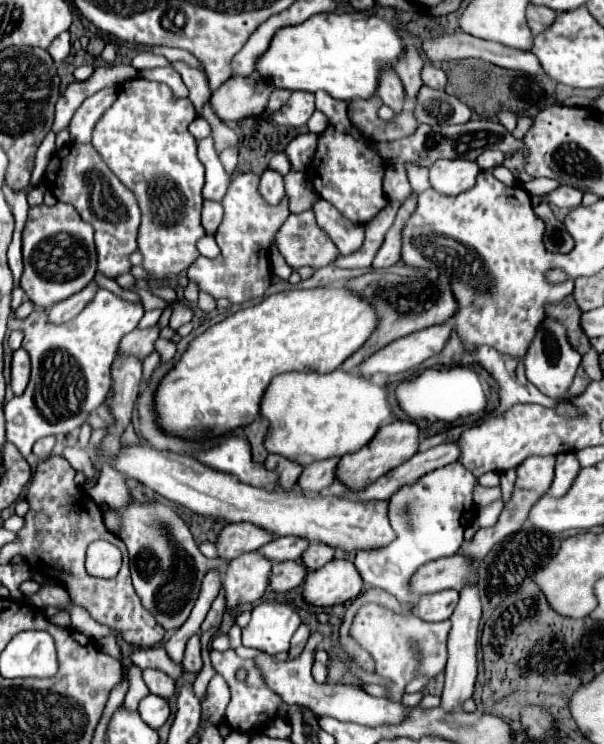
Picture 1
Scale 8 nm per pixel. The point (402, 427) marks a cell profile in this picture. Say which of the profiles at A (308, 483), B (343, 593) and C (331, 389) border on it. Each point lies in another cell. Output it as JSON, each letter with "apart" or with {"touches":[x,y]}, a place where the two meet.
{"A":{"touches":[334,469]},"B":"apart","C":{"touches":[369,441]}}

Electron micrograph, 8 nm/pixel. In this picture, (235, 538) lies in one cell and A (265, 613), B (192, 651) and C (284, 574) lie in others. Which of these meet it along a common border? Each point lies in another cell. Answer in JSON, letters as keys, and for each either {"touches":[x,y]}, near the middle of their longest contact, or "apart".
{"A":"apart","B":"apart","C":"apart"}

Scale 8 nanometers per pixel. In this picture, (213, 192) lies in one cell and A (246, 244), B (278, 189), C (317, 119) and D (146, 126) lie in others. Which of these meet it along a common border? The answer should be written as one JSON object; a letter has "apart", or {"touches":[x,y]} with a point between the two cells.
{"A":{"touches":[228,186]},"B":"apart","C":"apart","D":{"touches":[203,168]}}

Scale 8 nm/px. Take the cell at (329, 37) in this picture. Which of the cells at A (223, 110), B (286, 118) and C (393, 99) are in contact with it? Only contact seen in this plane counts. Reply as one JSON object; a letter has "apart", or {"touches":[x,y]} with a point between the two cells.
{"A":{"touches":[265,82]},"B":{"touches":[303,91]},"C":{"touches":[378,75]}}

